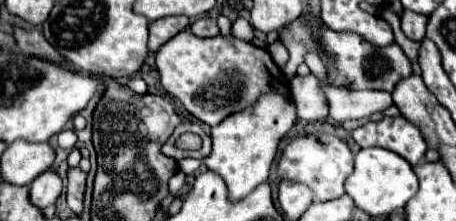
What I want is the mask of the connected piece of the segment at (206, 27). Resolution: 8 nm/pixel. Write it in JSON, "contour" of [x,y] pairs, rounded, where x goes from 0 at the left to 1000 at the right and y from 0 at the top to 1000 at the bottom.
{"contour":[[[439,81],[439,90],[430,90],[417,118],[417,145],[425,163],[439,163],[439,172],[469,172],[469,163],[482,154],[482,136],[478,136],[478,118],[474,118],[474,100],[465,81]]]}

